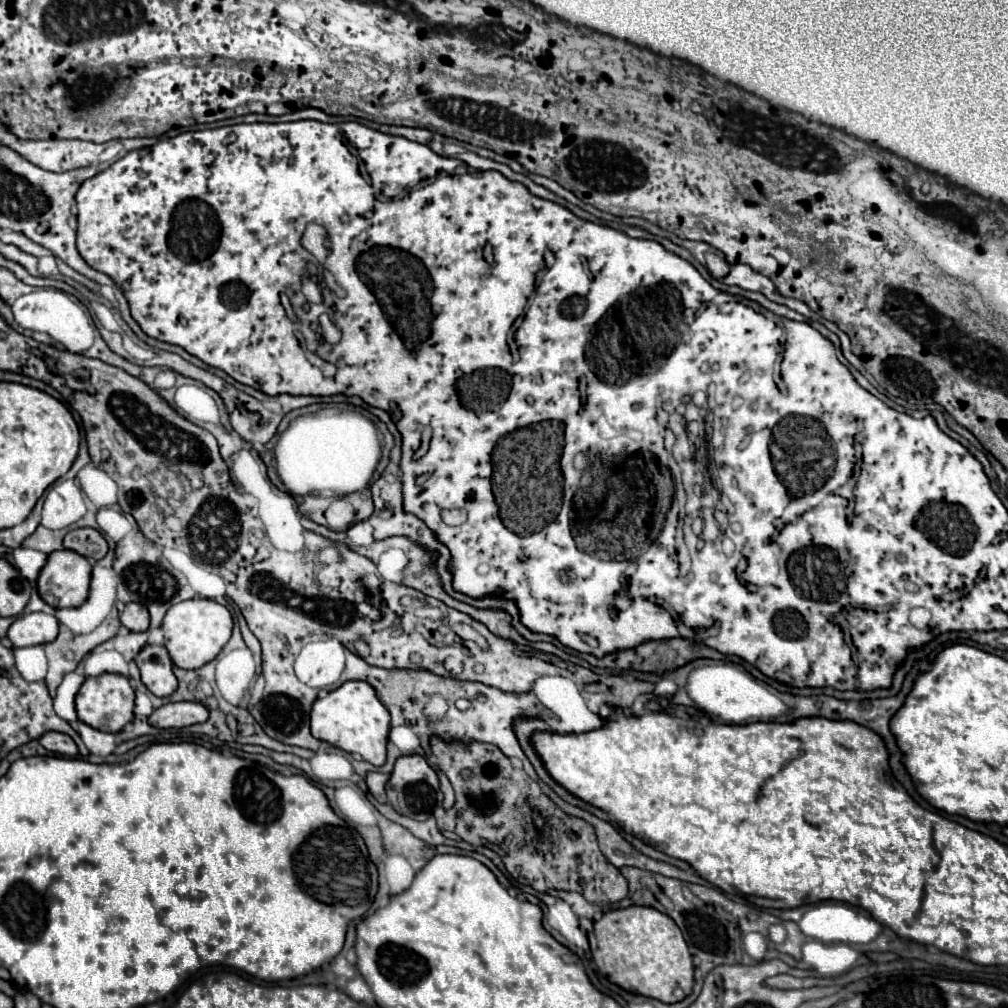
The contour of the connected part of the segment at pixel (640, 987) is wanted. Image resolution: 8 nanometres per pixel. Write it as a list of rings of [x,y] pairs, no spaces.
[[[638,905],[608,911],[602,915],[600,921],[594,923],[588,941],[592,960],[600,969],[600,973],[622,989],[658,999],[662,1003],[678,1003],[692,993],[692,955],[688,951],[680,927],[666,913],[654,907]]]

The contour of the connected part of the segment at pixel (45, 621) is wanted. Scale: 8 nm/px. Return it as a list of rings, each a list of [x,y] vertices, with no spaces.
[[[48,613],[20,615],[8,629],[8,639],[14,647],[46,645],[58,635],[58,619]]]

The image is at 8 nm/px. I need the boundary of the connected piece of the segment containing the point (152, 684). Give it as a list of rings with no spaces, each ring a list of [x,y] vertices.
[[[146,645],[134,661],[140,669],[142,683],[156,697],[170,697],[178,689],[172,659],[164,645]]]

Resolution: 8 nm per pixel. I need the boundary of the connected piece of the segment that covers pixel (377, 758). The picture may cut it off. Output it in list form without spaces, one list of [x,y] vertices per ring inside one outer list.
[[[346,681],[342,687],[330,691],[326,697],[316,699],[312,713],[312,735],[320,741],[328,741],[334,747],[340,747],[348,753],[362,755],[364,761],[372,765],[386,763],[386,743],[390,731],[390,713],[378,701],[374,689],[366,681]]]

